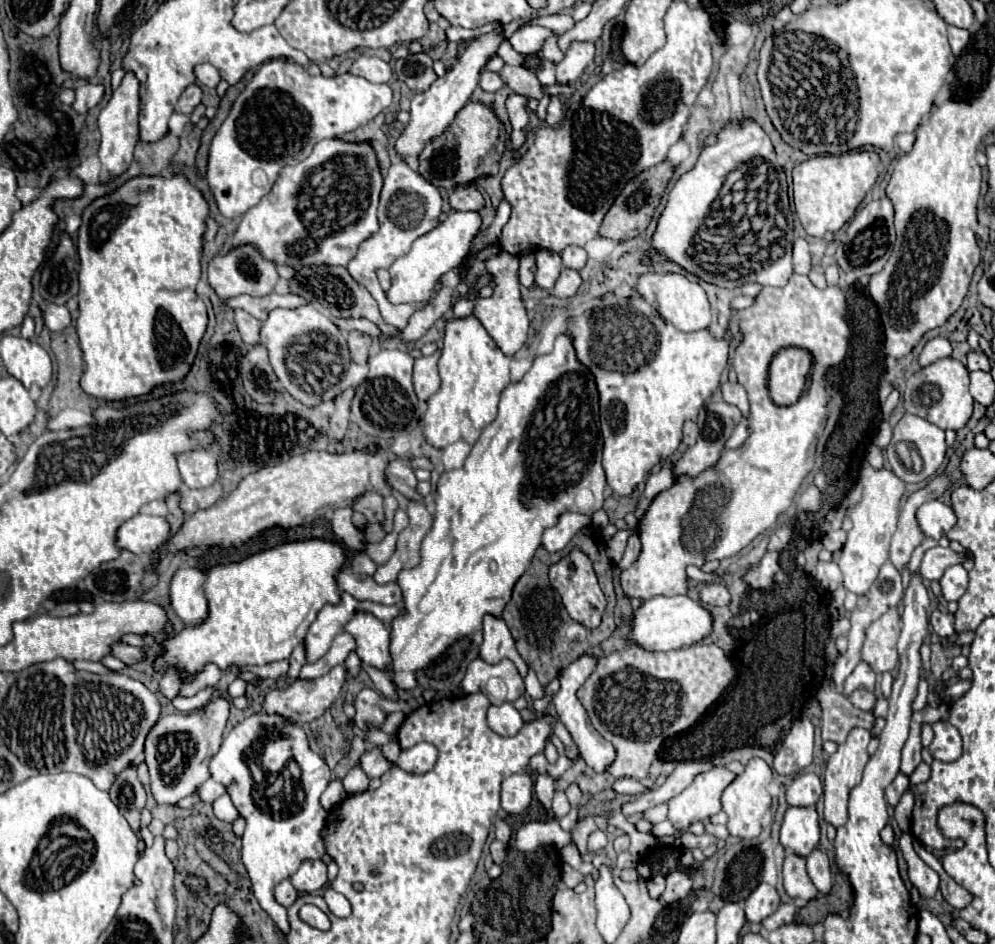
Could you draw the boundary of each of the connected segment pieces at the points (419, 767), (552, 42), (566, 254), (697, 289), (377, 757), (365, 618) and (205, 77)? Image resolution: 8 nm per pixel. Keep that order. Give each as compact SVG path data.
M419 742L409 750L403 750L397 758L397 766L411 774L425 774L437 762L437 748L429 742Z
M553 34L550 36L544 43L540 54L543 55L546 59L553 62L553 64L557 64L563 59L563 52L557 47L557 39L558 36Z
M569 246L561 252L561 260L563 260L563 266L573 268L573 270L581 270L587 262L587 256L581 246Z
M647 272L639 278L639 290L637 292L661 314L663 320L671 322L681 332L697 332L697 330L709 328L709 324L711 324L711 310L709 310L705 290L697 282L691 282L681 274Z
M373 748L371 752L367 752L363 758L361 758L361 768L365 770L365 774L369 778L379 778L385 770L389 770L393 764L387 762L381 754L379 748Z
M355 614L355 618L345 624L345 632L355 638L357 654L365 664L379 670L389 666L389 628L385 622L373 614Z
M211 64L195 66L195 76L197 76L197 82L201 86L207 86L207 88L217 88L217 84L221 82L221 76L219 76L217 68L211 66Z

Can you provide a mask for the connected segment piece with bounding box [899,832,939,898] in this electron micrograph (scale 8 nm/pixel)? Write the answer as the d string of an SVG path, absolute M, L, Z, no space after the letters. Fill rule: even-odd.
M903 832L899 836L899 846L903 852L903 858L909 866L909 880L919 890L921 898L933 898L933 894L939 890L939 876L917 856L911 844L911 834Z

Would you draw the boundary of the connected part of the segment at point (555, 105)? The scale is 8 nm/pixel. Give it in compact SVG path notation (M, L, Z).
M551 96L551 102L549 102L549 106L547 106L547 118L545 118L545 122L547 122L549 126L555 126L561 118L563 118L561 102L559 102L557 96Z

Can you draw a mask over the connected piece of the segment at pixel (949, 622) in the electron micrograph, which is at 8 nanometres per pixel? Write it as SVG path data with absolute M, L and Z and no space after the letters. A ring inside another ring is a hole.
M933 610L931 618L929 618L929 624L939 634L939 638L943 638L943 640L949 640L949 638L953 638L957 634L955 632L955 618L953 618L953 614L943 614L939 610Z

